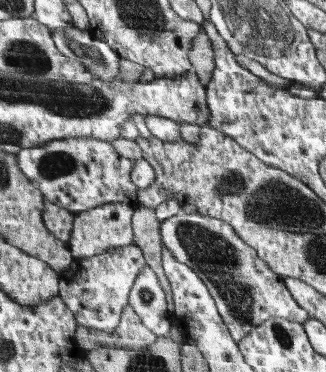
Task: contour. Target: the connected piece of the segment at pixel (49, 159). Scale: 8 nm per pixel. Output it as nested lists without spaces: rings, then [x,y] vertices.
[[[97,138],[51,140],[43,146],[23,150],[17,158],[23,174],[39,186],[46,200],[75,214],[114,202],[124,202],[135,208],[141,206],[139,186],[131,180],[134,162],[118,154],[111,141]]]

